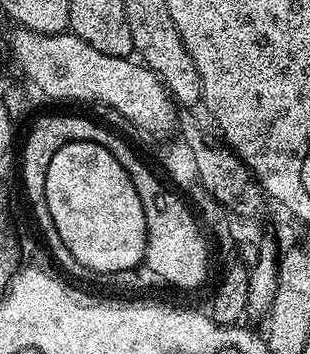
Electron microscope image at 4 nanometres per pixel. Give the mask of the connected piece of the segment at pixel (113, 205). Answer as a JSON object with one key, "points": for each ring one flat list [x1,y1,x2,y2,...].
{"points":[[96,142,65,144,65,148,61,148,57,156,53,156,53,160,49,160,45,176,45,200,49,216,53,216,57,236,85,268,95,271,96,274,121,272,133,269,144,261,147,252,147,225,141,196,137,196,133,180,127,175,125,168,121,168,113,152,101,148,101,144]]}

